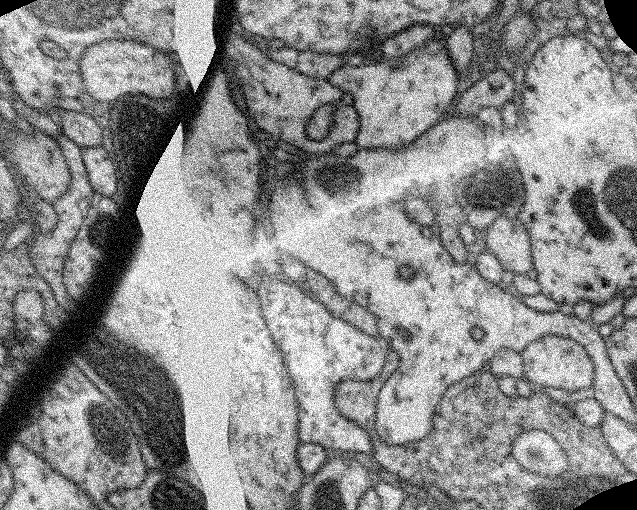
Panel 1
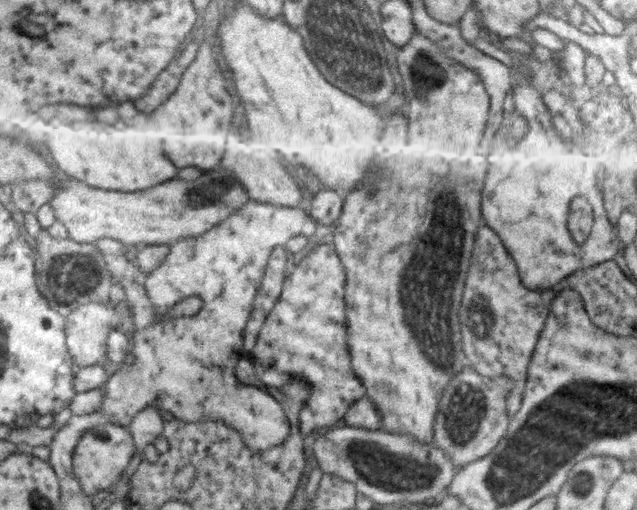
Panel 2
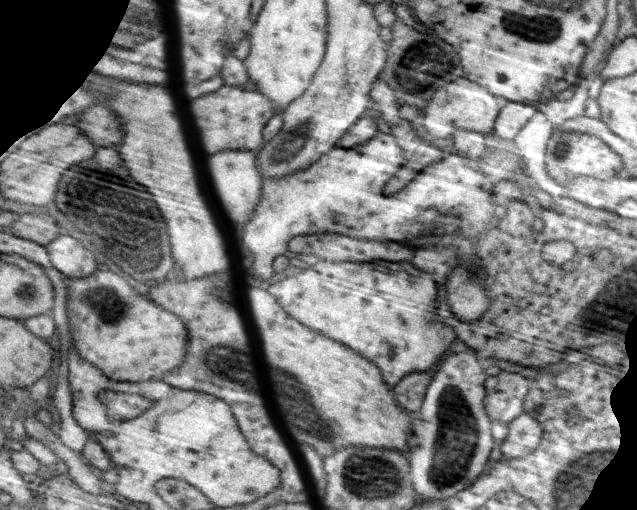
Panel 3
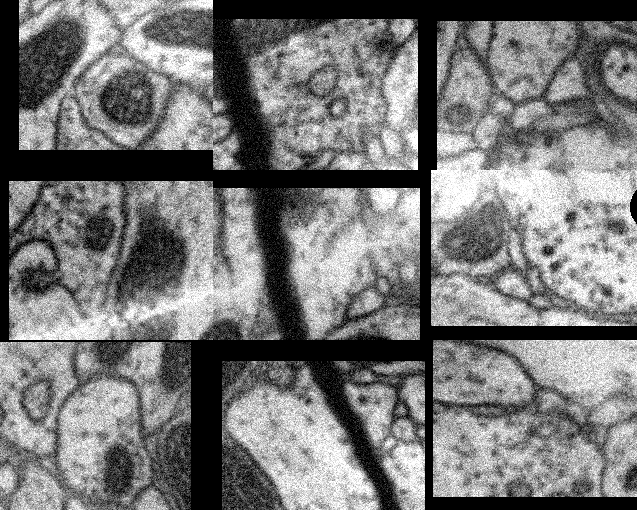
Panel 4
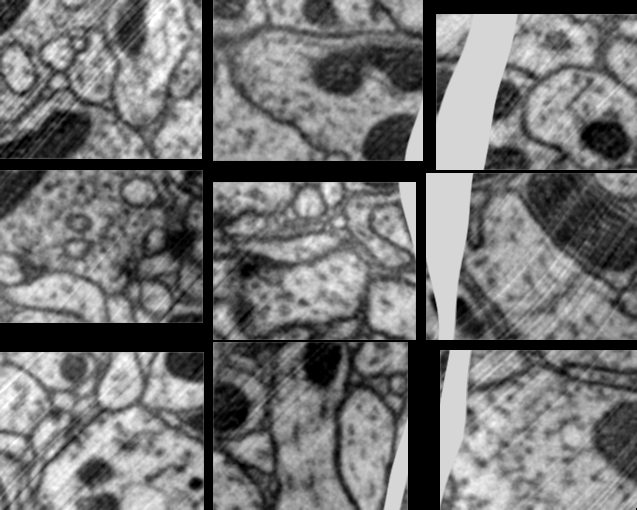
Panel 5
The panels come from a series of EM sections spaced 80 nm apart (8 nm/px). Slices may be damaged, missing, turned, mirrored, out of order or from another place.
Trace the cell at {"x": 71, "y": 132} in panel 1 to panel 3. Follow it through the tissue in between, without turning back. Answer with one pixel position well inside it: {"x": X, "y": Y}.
{"x": 40, "y": 228}

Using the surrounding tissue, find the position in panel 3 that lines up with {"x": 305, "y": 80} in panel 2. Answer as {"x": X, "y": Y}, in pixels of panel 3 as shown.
{"x": 175, "y": 197}

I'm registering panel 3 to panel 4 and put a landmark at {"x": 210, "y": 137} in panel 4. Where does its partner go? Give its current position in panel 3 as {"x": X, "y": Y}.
{"x": 357, "y": 392}

